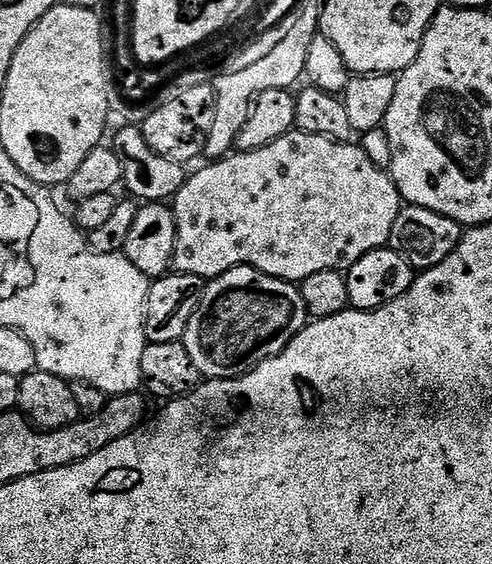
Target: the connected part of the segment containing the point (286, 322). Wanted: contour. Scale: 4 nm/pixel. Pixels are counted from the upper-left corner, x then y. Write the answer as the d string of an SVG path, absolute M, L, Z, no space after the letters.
M235 266L205 285L198 312L194 312L182 341L186 352L190 352L190 360L194 360L205 379L239 378L267 358L281 354L309 321L306 300L302 300L297 283L264 274L253 266Z

